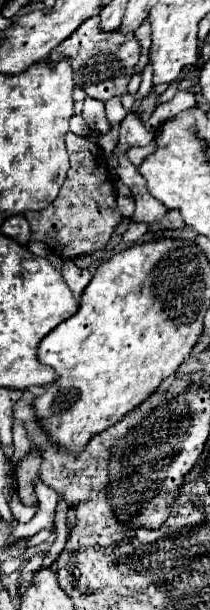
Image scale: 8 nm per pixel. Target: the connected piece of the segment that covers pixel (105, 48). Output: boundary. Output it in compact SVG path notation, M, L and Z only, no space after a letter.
M93 16L93 18L85 20L67 40L63 40L49 54L49 60L57 62L63 56L67 56L71 60L71 66L75 72L75 86L83 88L87 92L87 96L91 96L91 98L111 100L111 98L123 98L127 94L129 78L141 56L141 44L135 38L135 34L127 36L123 30L103 32L99 28L99 18Z

